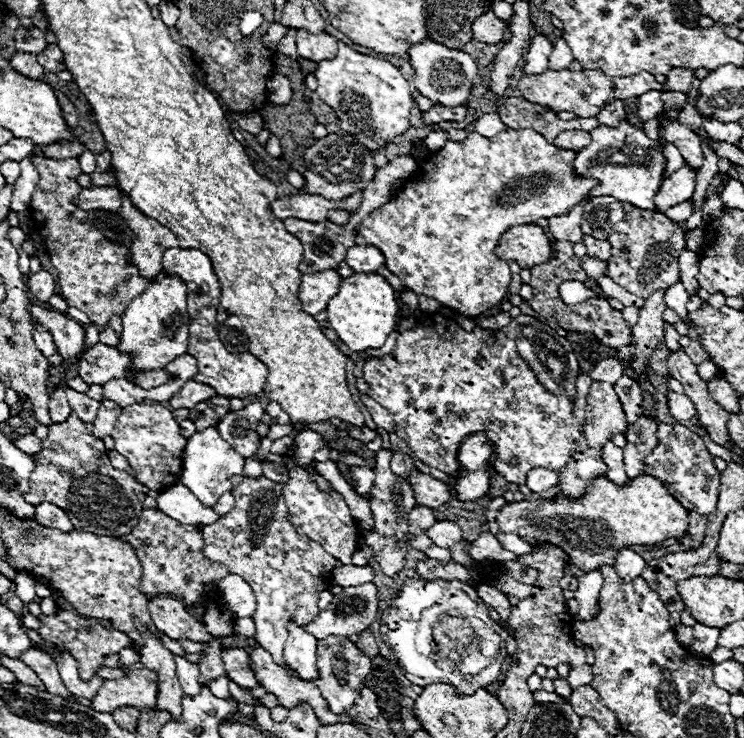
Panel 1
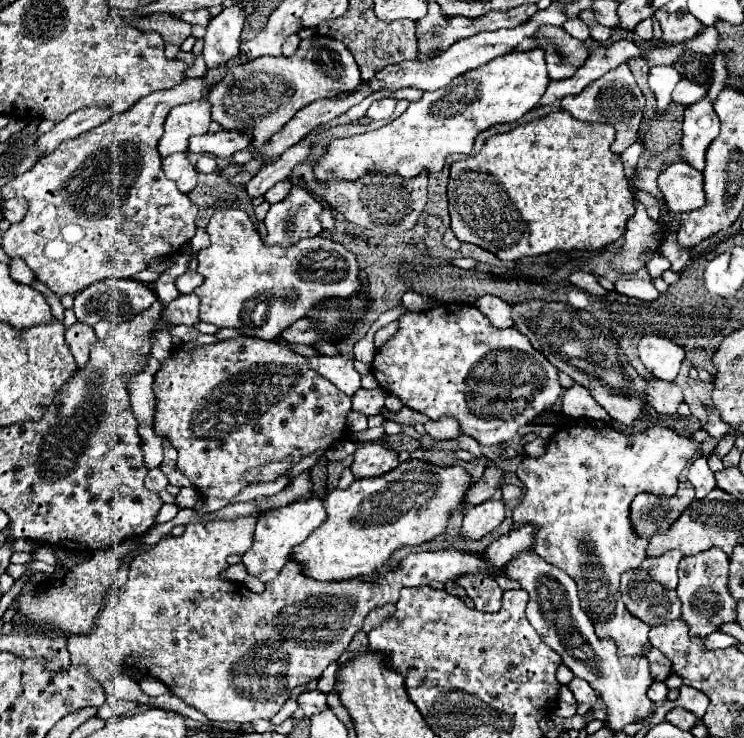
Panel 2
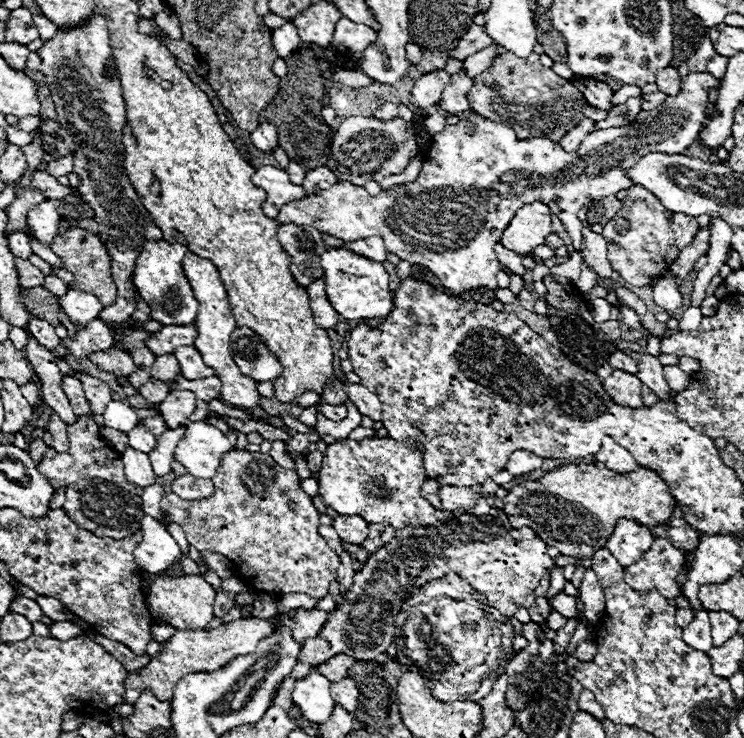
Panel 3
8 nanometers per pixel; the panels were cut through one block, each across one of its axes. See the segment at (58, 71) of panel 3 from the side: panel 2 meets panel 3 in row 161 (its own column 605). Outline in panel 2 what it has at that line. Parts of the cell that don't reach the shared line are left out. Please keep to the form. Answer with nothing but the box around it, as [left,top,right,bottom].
[562,64,646,154]

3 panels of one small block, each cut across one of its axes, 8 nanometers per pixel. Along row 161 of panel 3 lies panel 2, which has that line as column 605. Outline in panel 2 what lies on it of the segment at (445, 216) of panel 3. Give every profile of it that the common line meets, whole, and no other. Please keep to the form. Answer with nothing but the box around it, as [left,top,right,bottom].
[512,422,698,656]

